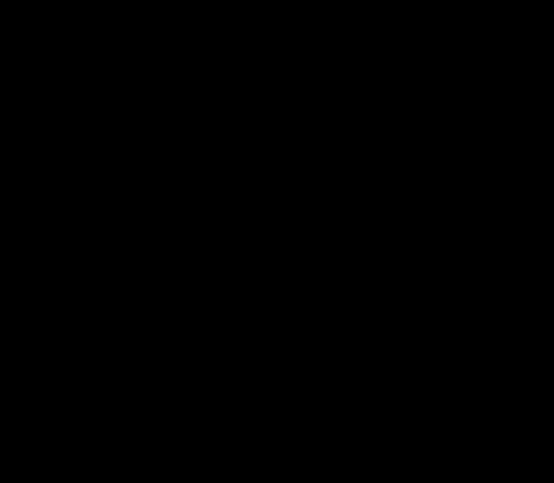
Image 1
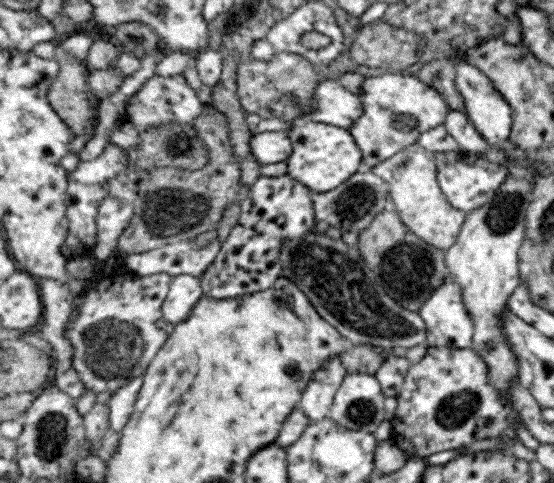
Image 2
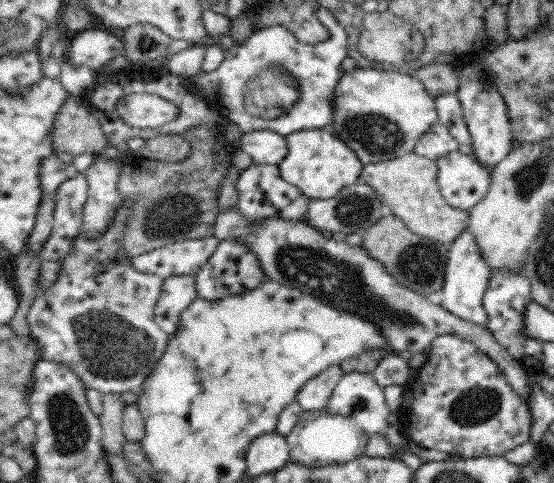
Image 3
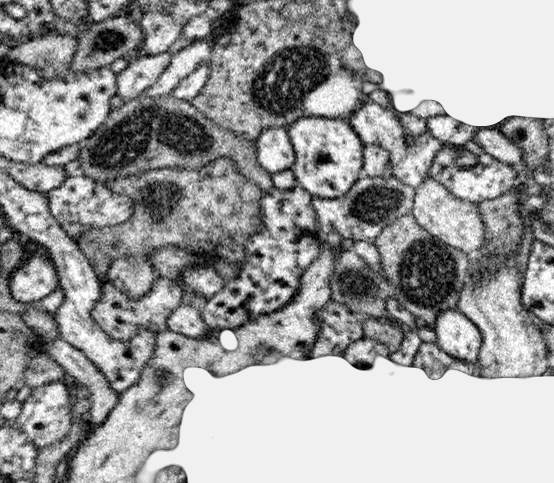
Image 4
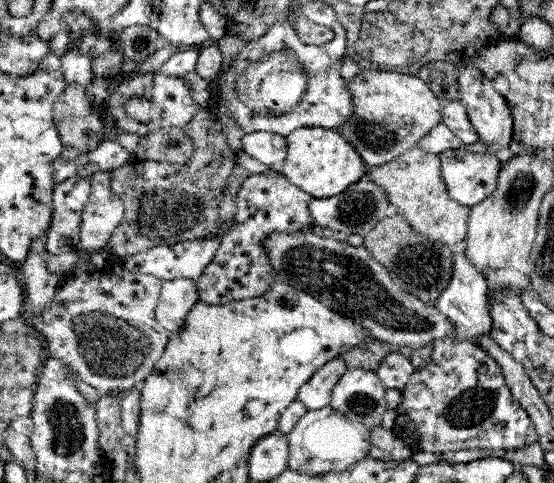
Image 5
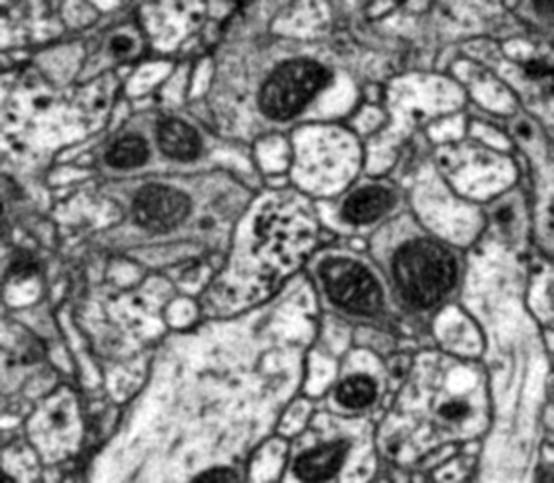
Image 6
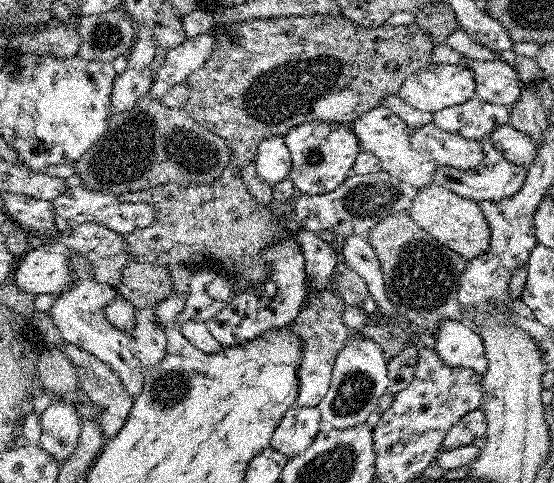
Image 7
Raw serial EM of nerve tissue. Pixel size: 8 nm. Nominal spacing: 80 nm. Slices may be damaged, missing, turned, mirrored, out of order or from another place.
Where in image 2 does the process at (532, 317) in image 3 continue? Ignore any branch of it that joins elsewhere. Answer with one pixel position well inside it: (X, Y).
(551, 327)

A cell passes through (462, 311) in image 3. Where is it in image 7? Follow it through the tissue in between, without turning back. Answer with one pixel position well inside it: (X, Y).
(459, 347)

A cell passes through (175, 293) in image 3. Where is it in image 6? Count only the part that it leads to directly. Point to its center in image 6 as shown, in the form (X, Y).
(183, 313)

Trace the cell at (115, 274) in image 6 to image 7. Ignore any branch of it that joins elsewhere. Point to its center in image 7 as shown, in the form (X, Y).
(148, 283)

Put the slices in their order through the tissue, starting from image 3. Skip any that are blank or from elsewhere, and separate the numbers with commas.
3, 5, 2, 6, 4, 7

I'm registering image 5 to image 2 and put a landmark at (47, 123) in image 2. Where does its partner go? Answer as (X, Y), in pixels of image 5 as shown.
(44, 128)

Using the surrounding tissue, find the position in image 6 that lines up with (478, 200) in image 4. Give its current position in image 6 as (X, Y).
(483, 198)

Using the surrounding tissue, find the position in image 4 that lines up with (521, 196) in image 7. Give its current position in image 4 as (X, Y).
(510, 195)

